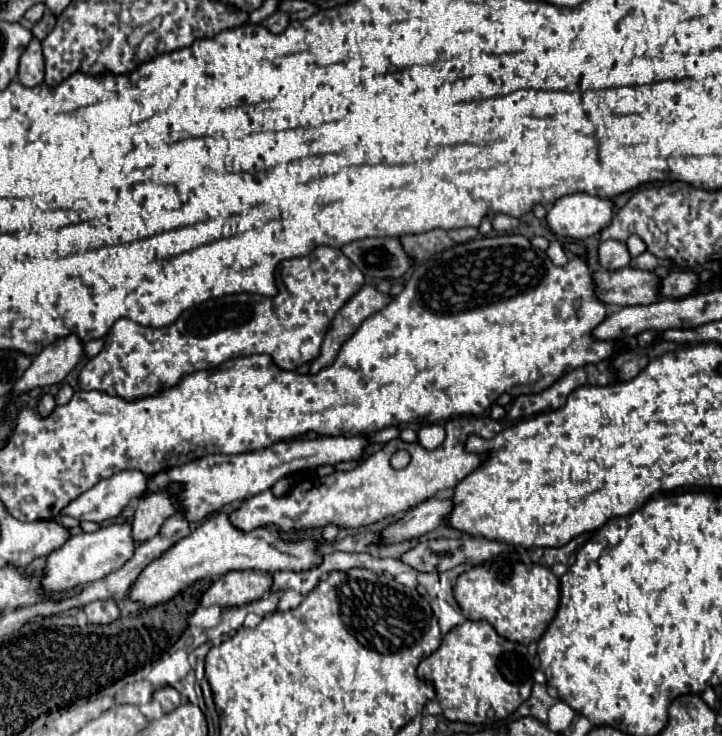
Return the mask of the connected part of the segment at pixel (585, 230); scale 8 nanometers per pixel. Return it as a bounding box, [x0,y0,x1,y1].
[545,192,611,240]

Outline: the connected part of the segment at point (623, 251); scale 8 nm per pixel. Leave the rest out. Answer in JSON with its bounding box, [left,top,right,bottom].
[597,240,631,270]

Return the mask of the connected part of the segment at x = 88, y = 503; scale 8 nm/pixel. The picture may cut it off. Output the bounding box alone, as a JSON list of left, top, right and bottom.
[61,470,149,522]

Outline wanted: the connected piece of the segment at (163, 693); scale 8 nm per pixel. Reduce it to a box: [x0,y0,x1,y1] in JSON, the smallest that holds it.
[153,686,181,712]

